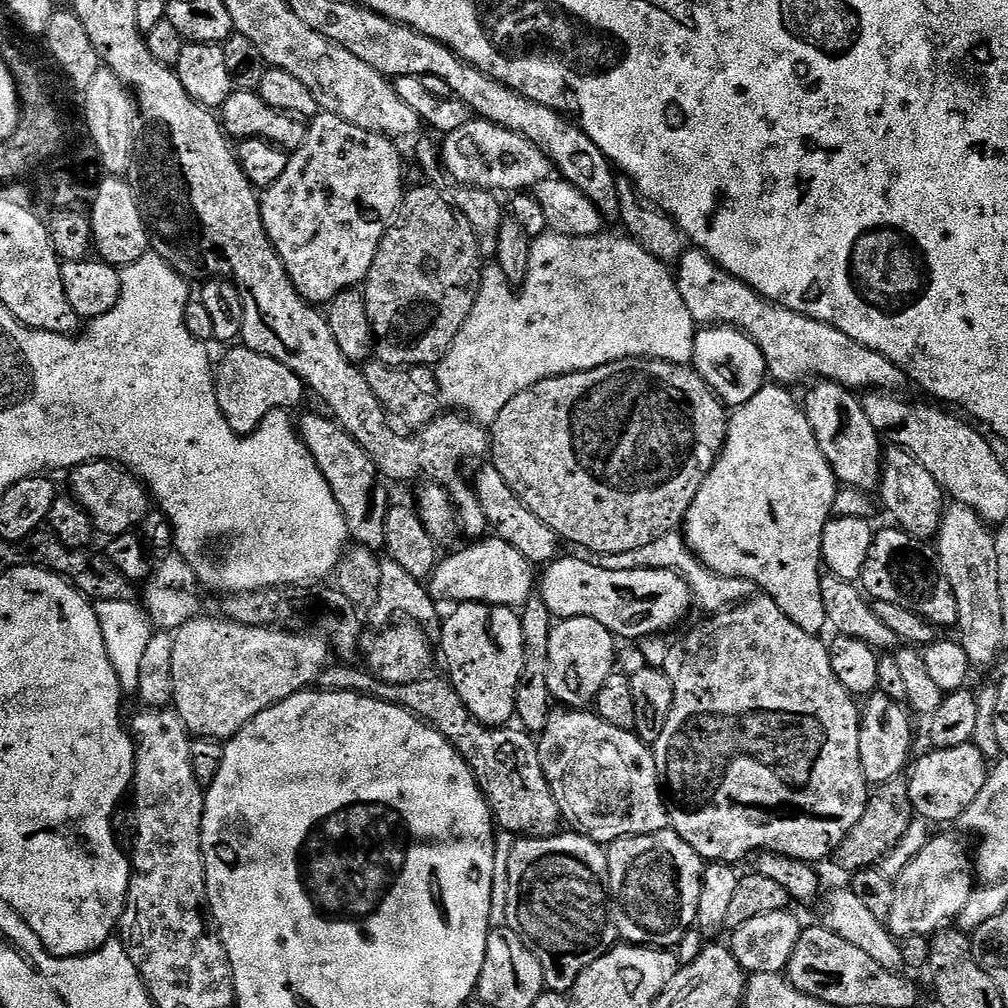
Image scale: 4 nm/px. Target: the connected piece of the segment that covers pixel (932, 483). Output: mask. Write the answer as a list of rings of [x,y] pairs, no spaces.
[[[892,446],[887,449],[886,463],[882,473],[882,493],[888,500],[892,500],[892,512],[896,515],[895,523],[911,536],[921,538],[935,537],[940,531],[940,524],[944,521],[946,511],[946,493],[936,481],[934,474],[922,466],[906,449]]]

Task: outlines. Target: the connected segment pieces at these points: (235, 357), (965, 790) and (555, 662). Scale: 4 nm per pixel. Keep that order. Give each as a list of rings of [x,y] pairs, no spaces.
[[[232,346],[225,352],[228,353],[224,361],[221,364],[219,361],[214,372],[216,397],[229,426],[238,435],[246,437],[255,432],[266,414],[277,410],[292,410],[295,404],[303,402],[306,392],[304,381],[294,370],[282,366],[282,362],[243,346]]]
[[[975,743],[954,746],[953,748],[936,748],[929,756],[913,763],[910,768],[912,777],[908,780],[907,803],[924,820],[933,825],[948,826],[951,820],[967,813],[988,782],[990,760]]]
[[[594,618],[560,620],[549,636],[549,674],[552,695],[564,706],[588,706],[595,701],[606,678],[614,674],[617,637]]]

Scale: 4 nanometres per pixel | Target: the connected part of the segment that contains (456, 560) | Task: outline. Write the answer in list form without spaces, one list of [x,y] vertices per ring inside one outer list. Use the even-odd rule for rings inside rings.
[[[488,539],[472,542],[469,548],[441,559],[430,577],[430,591],[437,601],[456,600],[457,605],[498,604],[516,610],[519,604],[531,598],[532,587],[536,584],[536,576],[532,573],[534,565],[504,540]]]

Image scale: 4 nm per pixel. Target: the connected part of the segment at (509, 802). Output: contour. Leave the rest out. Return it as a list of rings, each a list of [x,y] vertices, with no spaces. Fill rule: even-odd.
[[[348,662],[336,663],[325,668],[320,675],[319,687],[325,692],[356,692],[359,696],[373,696],[375,700],[396,704],[441,732],[459,749],[460,755],[476,773],[476,779],[480,781],[480,787],[488,798],[495,823],[501,829],[504,827],[508,832],[517,832],[520,838],[554,836],[561,831],[562,801],[552,781],[548,779],[541,749],[527,731],[516,726],[491,728],[484,724],[470,712],[451,679],[439,680],[436,674],[432,674],[418,682],[391,684],[382,682],[363,667],[351,668],[344,664]]]

